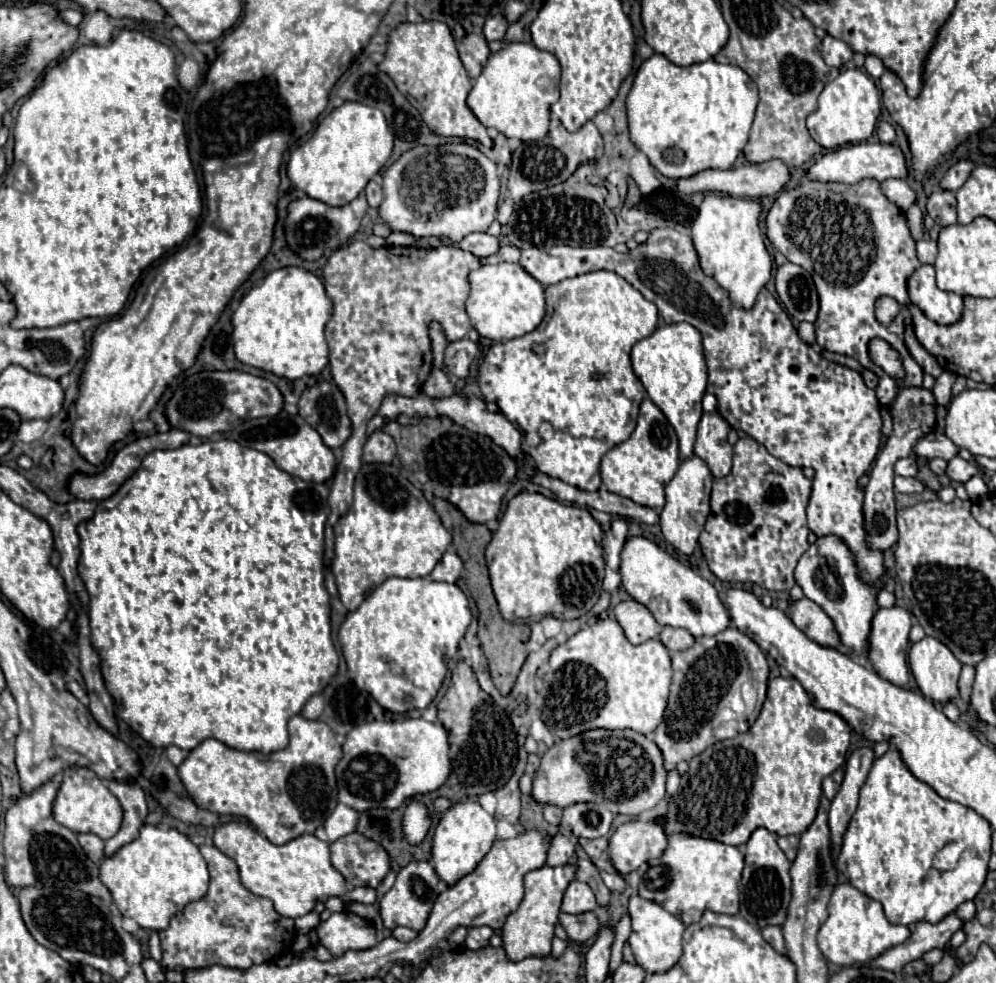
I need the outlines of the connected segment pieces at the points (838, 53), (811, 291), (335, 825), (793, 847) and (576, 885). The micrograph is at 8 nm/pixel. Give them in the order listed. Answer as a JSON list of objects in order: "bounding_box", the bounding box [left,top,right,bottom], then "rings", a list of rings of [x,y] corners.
[{"bounding_box":[822,35,854,67],"rings":[[[826,35],[822,39],[822,57],[832,67],[844,67],[844,63],[848,63],[854,57],[854,51],[842,39]]]},{"bounding_box":[776,263,818,323],"rings":[[[786,263],[778,267],[776,291],[788,315],[796,321],[814,323],[818,317],[818,293],[808,271],[800,265]]]},{"bounding_box":[324,803,358,843],"rings":[[[338,803],[338,807],[324,821],[324,829],[326,829],[328,841],[334,843],[336,839],[352,833],[356,829],[356,821],[358,821],[358,811]]]},{"bounding_box":[778,835,798,861],"rings":[[[788,835],[788,837],[778,837],[778,845],[784,851],[784,855],[794,861],[794,857],[798,855],[798,835]]]},{"bounding_box":[562,879,596,915],"rings":[[[574,879],[570,881],[566,893],[564,893],[564,901],[562,901],[562,911],[564,913],[570,913],[570,915],[578,915],[578,913],[586,913],[586,911],[594,911],[596,909],[596,899],[594,899],[594,893],[592,889]]]}]

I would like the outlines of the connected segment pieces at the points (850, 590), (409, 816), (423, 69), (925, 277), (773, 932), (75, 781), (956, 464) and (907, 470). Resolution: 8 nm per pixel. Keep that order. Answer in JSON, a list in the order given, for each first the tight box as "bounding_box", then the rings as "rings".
[{"bounding_box":[796,535,876,655],"rings":[[[824,535],[800,557],[796,567],[796,583],[802,587],[804,595],[812,599],[822,611],[832,619],[840,643],[852,649],[854,655],[868,655],[868,637],[872,627],[872,617],[876,611],[876,587],[862,579],[854,551],[842,541],[842,537]]]},{"bounding_box":[402,801,430,845],"rings":[[[410,801],[404,809],[404,819],[402,819],[402,831],[404,837],[410,845],[420,845],[430,829],[430,813],[424,803],[420,801]]]},{"bounding_box":[378,21,492,147],"rings":[[[424,21],[424,23],[402,23],[388,37],[388,49],[384,61],[378,65],[380,71],[388,73],[406,99],[422,113],[422,119],[440,137],[462,137],[474,139],[484,147],[492,147],[492,139],[486,127],[474,117],[466,105],[466,95],[472,89],[472,79],[468,77],[454,37],[446,23]]]},{"bounding_box":[908,265,962,325],"rings":[[[920,265],[908,281],[908,295],[914,305],[918,305],[924,315],[938,325],[952,325],[962,317],[962,297],[956,293],[946,293],[936,287],[934,267]]]},{"bounding_box":[762,927,786,955],"rings":[[[766,927],[766,929],[762,929],[762,937],[774,947],[774,951],[776,953],[782,953],[782,955],[786,955],[786,941],[784,941],[784,937],[782,937],[782,929],[780,927]]]},{"bounding_box":[54,767,122,841],"rings":[[[68,767],[54,801],[54,819],[74,833],[94,833],[106,841],[114,837],[122,825],[122,807],[94,771]]]},{"bounding_box":[946,457,980,483],"rings":[[[954,457],[954,459],[950,459],[946,473],[948,473],[948,477],[950,477],[952,481],[966,483],[970,477],[978,475],[980,469],[978,469],[978,465],[972,463],[972,461],[964,461],[962,457]]]},{"bounding_box":[894,457,918,477],"rings":[[[916,457],[900,459],[900,461],[894,465],[894,473],[896,473],[896,475],[902,475],[902,477],[916,477],[916,475],[918,475]]]}]

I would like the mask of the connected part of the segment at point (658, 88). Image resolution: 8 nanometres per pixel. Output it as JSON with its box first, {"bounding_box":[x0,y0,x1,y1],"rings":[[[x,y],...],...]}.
{"bounding_box":[626,53,758,179],"rings":[[[654,53],[638,69],[634,85],[626,99],[630,139],[668,179],[686,179],[706,169],[732,169],[736,157],[748,143],[756,105],[758,89],[740,67],[722,65],[714,59],[694,63],[690,67],[680,67],[668,61],[664,55]]]}

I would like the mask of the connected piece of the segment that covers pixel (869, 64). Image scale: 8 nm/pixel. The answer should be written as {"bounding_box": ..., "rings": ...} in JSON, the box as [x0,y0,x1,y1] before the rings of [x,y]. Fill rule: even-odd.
{"bounding_box":[864,55,886,79],"rings":[[[866,55],[866,65],[864,65],[864,69],[870,73],[872,79],[878,79],[878,77],[886,71],[884,63],[882,63],[878,57],[874,57],[874,55]]]}

